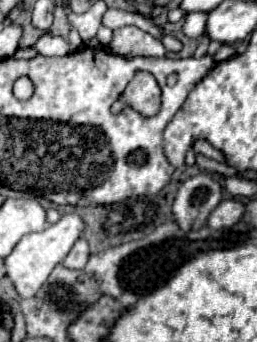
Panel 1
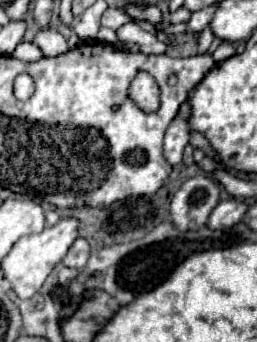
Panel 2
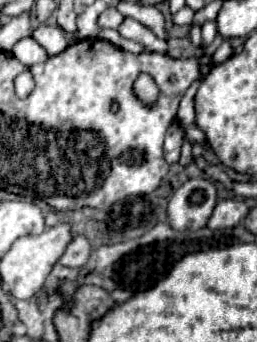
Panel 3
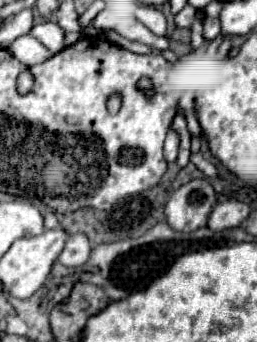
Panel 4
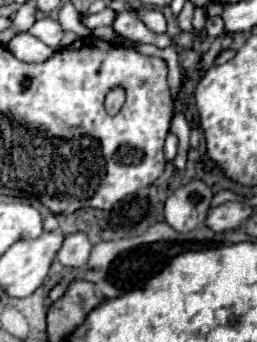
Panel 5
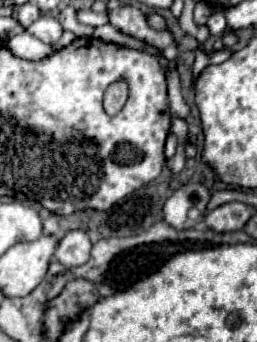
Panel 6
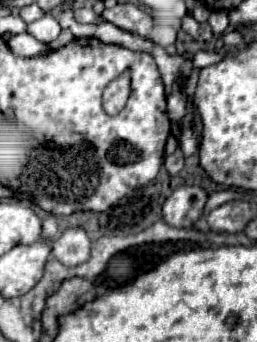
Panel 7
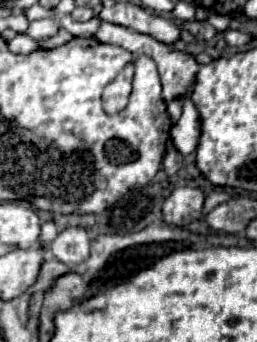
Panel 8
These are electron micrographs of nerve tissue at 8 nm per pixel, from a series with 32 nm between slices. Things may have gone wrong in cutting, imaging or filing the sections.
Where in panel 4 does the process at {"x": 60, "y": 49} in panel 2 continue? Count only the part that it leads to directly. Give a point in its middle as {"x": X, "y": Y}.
{"x": 52, "y": 35}

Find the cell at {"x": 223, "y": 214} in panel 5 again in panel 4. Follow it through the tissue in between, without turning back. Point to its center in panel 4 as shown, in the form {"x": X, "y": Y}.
{"x": 229, "y": 215}

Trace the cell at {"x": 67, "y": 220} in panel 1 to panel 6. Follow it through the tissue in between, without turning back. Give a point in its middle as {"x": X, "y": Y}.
{"x": 21, "y": 270}

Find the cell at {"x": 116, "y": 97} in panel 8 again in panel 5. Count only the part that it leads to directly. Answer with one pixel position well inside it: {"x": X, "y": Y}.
{"x": 116, "y": 97}

